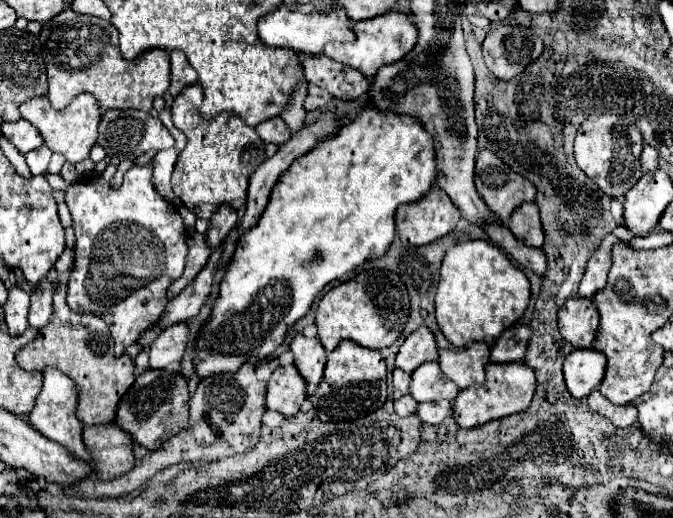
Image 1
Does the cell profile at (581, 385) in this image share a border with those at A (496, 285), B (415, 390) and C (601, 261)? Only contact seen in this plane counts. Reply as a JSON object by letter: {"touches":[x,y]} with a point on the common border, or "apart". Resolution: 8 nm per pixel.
{"A":"apart","B":"apart","C":"apart"}

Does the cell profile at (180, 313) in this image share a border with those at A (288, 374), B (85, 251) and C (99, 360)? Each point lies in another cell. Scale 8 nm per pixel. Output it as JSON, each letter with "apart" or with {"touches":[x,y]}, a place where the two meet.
{"A":"apart","B":{"touches":[162,311]},"C":"apart"}

